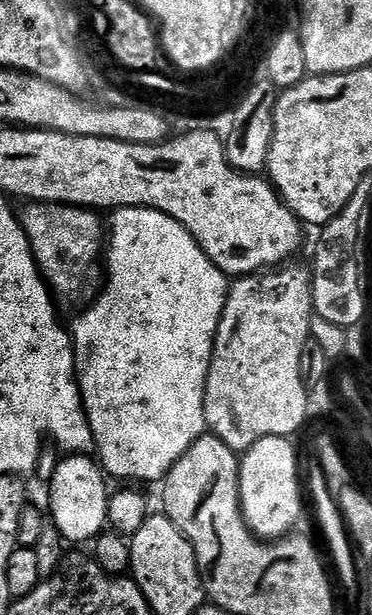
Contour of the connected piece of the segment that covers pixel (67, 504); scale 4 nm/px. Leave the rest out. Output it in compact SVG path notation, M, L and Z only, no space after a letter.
M71 453L60 458L57 473L53 473L49 484L51 505L48 512L52 524L58 528L66 542L92 542L106 528L109 498L107 483L108 476L94 458L83 453Z

